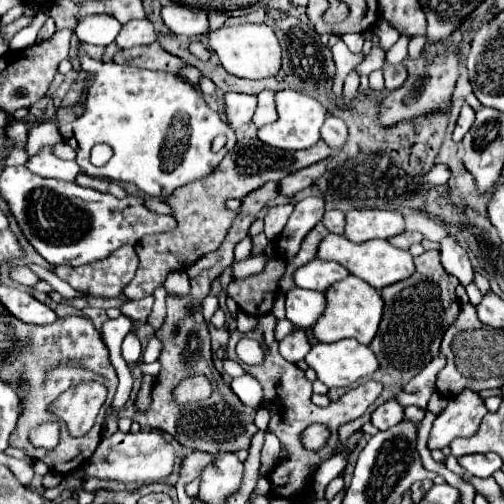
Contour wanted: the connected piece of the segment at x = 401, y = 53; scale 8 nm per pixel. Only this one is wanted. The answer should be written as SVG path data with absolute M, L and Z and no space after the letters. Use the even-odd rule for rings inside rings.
M401 36L389 50L387 50L387 58L385 58L385 62L387 64L401 64L401 62L405 62L407 60L407 44L409 44L409 40L411 40L411 36Z

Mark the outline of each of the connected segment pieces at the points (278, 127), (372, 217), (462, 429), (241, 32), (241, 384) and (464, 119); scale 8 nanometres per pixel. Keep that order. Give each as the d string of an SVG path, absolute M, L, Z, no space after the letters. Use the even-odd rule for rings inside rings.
M295 90L277 92L275 104L277 104L277 116L279 118L273 124L259 128L257 136L261 142L275 146L275 148L283 148L283 150L305 150L305 148L311 148L319 142L319 130L325 122L325 112L327 112L327 108L323 104L319 104L317 100L303 96Z
M349 210L345 220L345 238L351 242L391 238L405 230L403 216L391 210Z
M461 390L457 396L451 398L447 408L435 418L431 434L429 434L429 448L445 448L453 438L471 436L477 432L479 422L487 414L485 402L475 390Z
M243 24L219 28L209 34L209 48L217 52L223 68L237 76L249 80L261 80L275 76L281 70L281 46L275 32L265 24Z
M245 374L241 378L235 378L231 382L231 388L233 388L233 392L239 396L239 400L243 404L247 404L251 408L259 408L263 404L263 388L253 376Z
M463 104L463 108L461 108L461 116L459 116L457 126L455 126L455 132L453 132L453 140L455 140L455 142L459 142L459 140L469 132L473 120L475 120L475 112L473 112L473 108L471 108L469 104Z

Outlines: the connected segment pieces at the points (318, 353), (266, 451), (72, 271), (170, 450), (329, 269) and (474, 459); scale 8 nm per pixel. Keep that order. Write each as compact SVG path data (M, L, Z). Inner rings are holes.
M345 338L333 344L319 342L309 350L305 362L327 388L347 388L379 366L369 346L359 344L355 338Z
M266 431L265 441L261 450L261 464L274 466L279 461L280 450L281 444L279 439L272 433Z
M131 244L121 246L103 260L85 266L53 266L53 274L63 276L73 288L95 294L99 298L113 298L133 280L139 266L139 256Z
M115 432L109 438L103 438L93 456L85 462L83 470L87 476L95 476L99 480L113 480L123 484L155 484L165 482L173 474L175 466L175 448L159 434L159 432Z
M315 258L297 270L293 274L293 280L301 288L311 288L311 290L323 292L323 290L327 290L327 286L343 280L345 276L349 276L349 272L341 264Z
M473 454L459 458L459 464L467 470L467 474L477 478L489 478L495 470L503 466L503 460L497 454Z

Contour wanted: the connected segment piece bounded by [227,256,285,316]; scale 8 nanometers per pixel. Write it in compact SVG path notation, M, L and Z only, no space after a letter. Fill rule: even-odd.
M271 256L267 258L263 272L243 280L233 280L227 286L227 296L233 298L237 306L249 316L269 314L283 270L285 270L285 260Z

